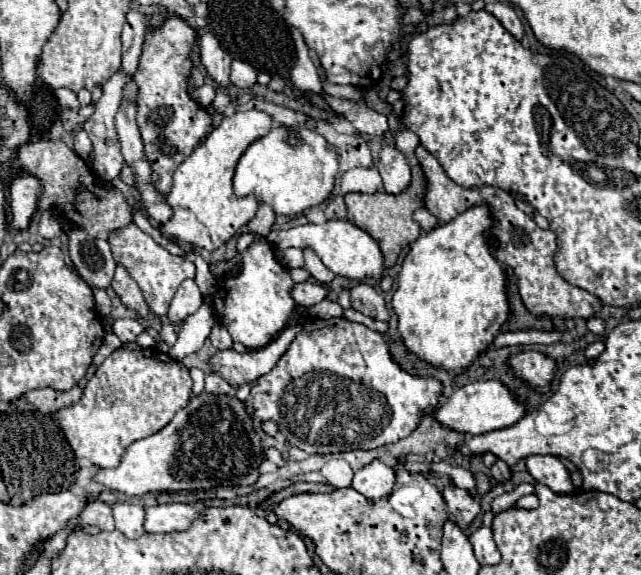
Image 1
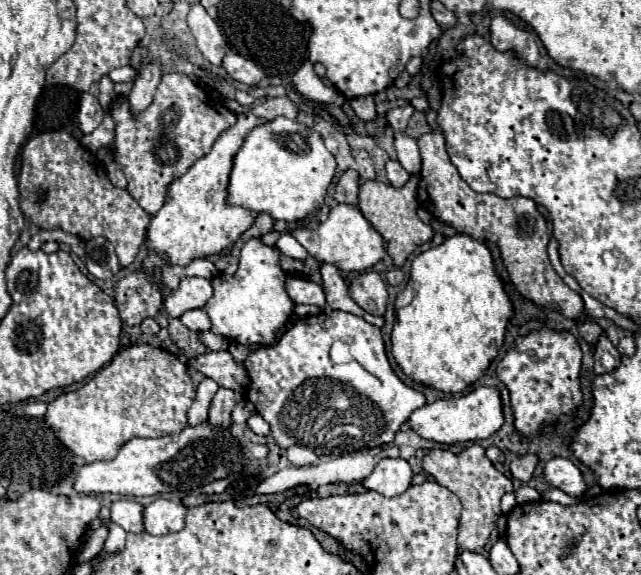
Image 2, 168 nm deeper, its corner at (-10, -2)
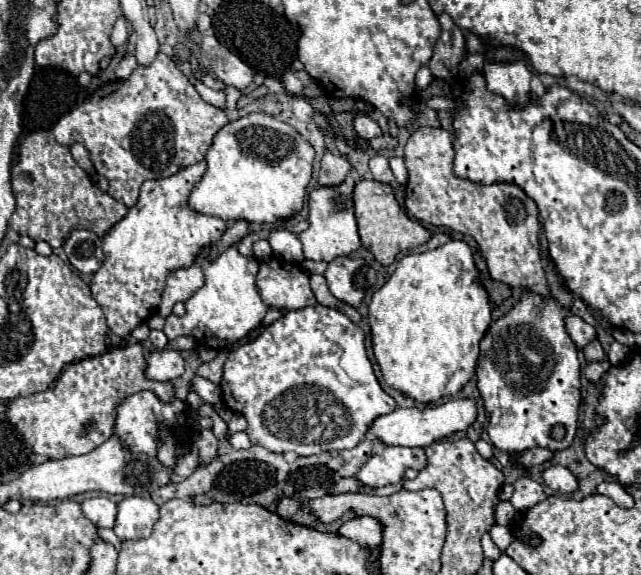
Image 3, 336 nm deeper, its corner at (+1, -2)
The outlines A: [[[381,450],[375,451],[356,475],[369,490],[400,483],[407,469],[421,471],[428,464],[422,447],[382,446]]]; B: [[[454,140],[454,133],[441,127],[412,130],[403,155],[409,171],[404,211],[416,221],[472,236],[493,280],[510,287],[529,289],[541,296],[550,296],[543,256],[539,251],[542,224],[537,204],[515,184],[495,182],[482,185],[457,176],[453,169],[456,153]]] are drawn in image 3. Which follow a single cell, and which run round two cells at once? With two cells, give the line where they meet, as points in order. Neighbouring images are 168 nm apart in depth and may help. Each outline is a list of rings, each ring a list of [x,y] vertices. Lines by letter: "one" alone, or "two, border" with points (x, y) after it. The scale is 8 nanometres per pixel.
A: one
B: one

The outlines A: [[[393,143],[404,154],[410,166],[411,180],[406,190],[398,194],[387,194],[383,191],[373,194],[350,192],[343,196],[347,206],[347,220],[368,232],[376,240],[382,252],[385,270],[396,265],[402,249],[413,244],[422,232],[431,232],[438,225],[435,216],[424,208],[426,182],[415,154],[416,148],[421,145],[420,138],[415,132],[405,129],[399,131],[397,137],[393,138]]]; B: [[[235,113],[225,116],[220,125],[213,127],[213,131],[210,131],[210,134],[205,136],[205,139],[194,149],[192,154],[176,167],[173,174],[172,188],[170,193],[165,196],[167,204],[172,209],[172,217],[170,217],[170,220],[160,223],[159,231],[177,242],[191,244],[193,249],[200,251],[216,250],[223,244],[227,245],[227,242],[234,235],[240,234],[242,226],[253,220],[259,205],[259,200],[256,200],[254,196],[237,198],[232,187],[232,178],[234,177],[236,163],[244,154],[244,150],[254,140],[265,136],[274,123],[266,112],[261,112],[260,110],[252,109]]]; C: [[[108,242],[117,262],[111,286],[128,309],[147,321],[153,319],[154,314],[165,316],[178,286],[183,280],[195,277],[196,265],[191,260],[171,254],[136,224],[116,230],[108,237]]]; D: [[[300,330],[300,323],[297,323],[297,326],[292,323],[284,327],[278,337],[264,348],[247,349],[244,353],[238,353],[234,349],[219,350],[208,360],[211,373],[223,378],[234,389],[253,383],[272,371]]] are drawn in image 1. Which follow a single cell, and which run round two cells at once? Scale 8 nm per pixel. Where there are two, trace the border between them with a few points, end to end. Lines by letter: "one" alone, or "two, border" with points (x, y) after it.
A: two, border (423, 208), (417, 209), (412, 214), (412, 218), (422, 231)
B: one
C: two, border (117, 264), (119, 263), (134, 280), (145, 303), (154, 313)
D: one

